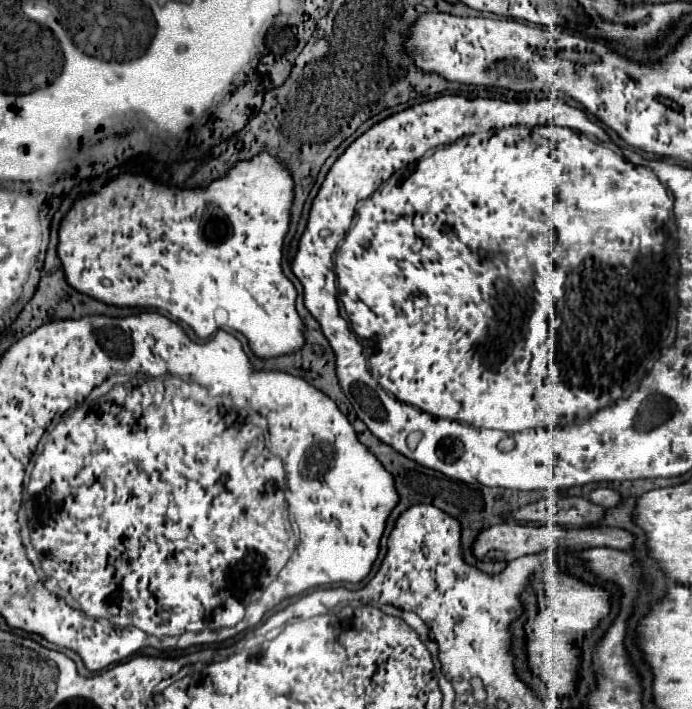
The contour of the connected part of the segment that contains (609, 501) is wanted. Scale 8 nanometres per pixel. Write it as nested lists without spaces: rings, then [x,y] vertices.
[[[598,487],[598,489],[592,489],[588,493],[588,499],[594,505],[600,505],[600,507],[608,509],[608,507],[614,507],[614,505],[620,503],[620,493],[614,491],[614,489],[608,489],[608,487]]]

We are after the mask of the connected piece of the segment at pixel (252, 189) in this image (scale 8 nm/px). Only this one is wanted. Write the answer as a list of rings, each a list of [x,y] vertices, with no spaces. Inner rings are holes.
[[[260,151],[258,155],[234,163],[220,179],[210,183],[208,187],[196,187],[196,189],[178,189],[178,187],[168,187],[162,183],[156,183],[148,175],[140,173],[122,173],[116,179],[108,181],[104,187],[100,187],[96,193],[90,193],[86,197],[80,197],[74,201],[72,209],[62,217],[60,221],[60,233],[58,233],[58,257],[60,263],[64,265],[64,275],[66,281],[70,283],[72,289],[100,301],[106,305],[114,307],[144,307],[144,309],[160,309],[172,315],[172,319],[182,321],[192,327],[192,331],[200,337],[206,339],[212,333],[216,333],[220,327],[230,327],[238,333],[242,333],[248,339],[248,345],[252,353],[260,359],[272,359],[280,355],[290,355],[296,353],[304,347],[306,337],[304,337],[304,321],[296,311],[296,287],[292,281],[284,275],[282,271],[282,245],[284,237],[290,227],[290,211],[294,205],[294,179],[292,173],[288,171],[288,165],[280,157],[272,157],[270,151]],[[224,185],[232,185],[232,195],[226,199],[224,195]]]

